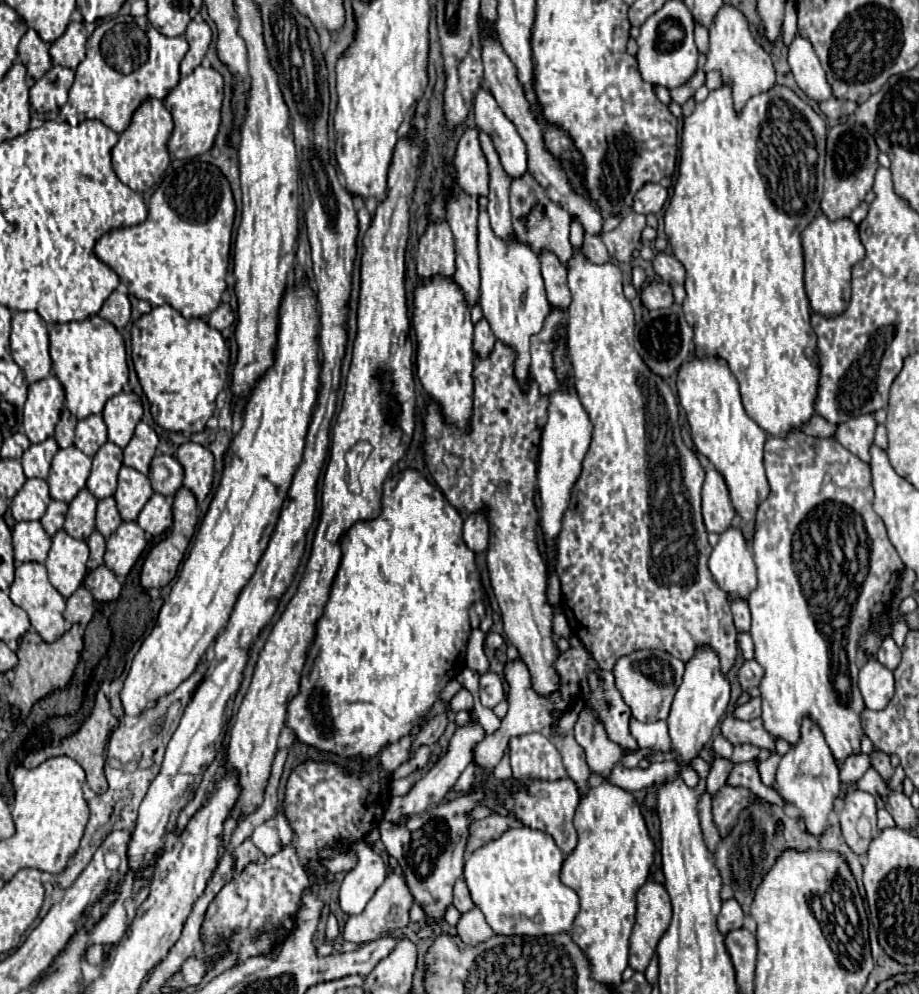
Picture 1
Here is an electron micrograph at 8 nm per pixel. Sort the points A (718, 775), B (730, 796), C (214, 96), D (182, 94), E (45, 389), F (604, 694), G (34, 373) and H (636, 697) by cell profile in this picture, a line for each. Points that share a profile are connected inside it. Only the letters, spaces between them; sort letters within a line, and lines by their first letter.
A
B
C D
E
F
G
H

